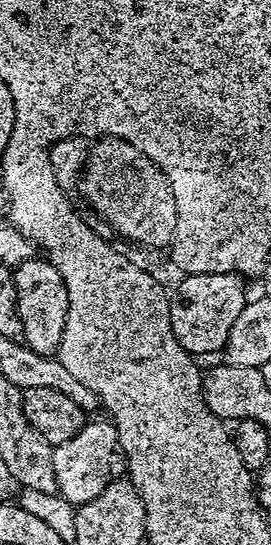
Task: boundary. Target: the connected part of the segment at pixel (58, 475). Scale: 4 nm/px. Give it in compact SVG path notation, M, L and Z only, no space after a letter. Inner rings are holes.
M91 420L65 444L54 447L51 463L55 479L59 485L58 493L75 508L92 502L109 484L120 481L127 469L127 457L123 455L117 428L110 421Z

